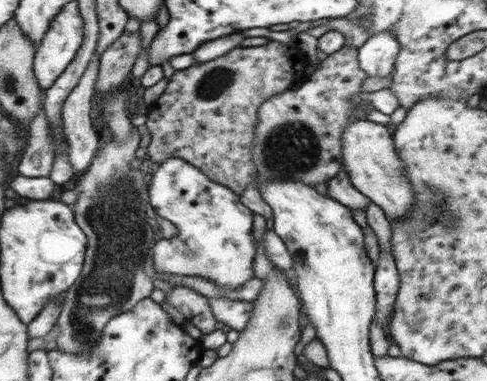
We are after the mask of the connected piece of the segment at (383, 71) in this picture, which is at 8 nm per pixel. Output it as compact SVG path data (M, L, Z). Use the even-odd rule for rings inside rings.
M383 31L371 35L357 52L357 59L361 69L369 77L387 77L394 70L397 54L401 50L401 43L397 35L391 31Z

